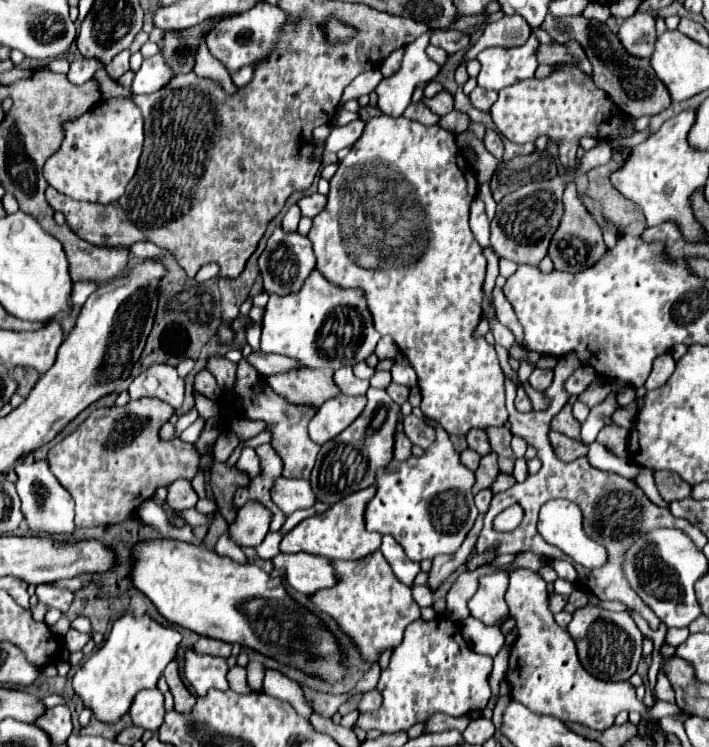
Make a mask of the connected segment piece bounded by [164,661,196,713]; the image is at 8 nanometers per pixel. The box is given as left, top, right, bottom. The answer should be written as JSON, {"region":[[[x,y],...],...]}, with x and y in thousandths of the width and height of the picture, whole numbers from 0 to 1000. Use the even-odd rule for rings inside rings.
{"region":[[[243,885],[243,888],[234,893],[231,906],[234,906],[237,920],[240,920],[240,925],[243,925],[243,930],[245,930],[245,938],[248,938],[248,941],[245,941],[245,952],[251,952],[251,954],[268,954],[271,946],[276,944],[276,933],[274,933],[274,930],[262,922],[262,917],[257,914],[248,885]]]}

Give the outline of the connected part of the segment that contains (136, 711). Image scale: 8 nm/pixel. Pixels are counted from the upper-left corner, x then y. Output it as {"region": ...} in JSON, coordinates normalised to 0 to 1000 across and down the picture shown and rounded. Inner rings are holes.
{"region":[[[203,922],[192,930],[192,938],[186,941],[186,965],[195,973],[223,979],[223,973],[231,965],[231,930],[226,922]]]}

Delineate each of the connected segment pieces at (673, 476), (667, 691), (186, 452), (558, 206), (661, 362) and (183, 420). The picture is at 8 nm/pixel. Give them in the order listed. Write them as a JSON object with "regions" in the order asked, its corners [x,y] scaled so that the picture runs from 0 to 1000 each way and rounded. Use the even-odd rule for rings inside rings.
{"regions":[[[[927,631],[931,632],[931,647],[928,647],[928,655],[931,655],[931,663],[939,673],[948,673],[948,671],[956,671],[962,668],[962,663],[976,663],[976,649],[968,647],[956,633],[951,631]]],[[[931,894],[929,902],[927,905],[927,913],[921,929],[929,938],[952,941],[952,926],[934,894]]],[[[200,531],[200,534],[192,534],[192,537],[178,539],[175,545],[166,545],[166,542],[144,545],[144,548],[130,550],[127,558],[124,558],[118,566],[113,566],[110,574],[107,574],[104,580],[99,580],[93,588],[82,590],[82,593],[68,604],[68,620],[71,620],[73,633],[76,633],[79,641],[82,641],[82,644],[99,657],[102,668],[107,671],[107,695],[104,695],[107,705],[133,705],[133,703],[161,703],[161,700],[172,700],[172,697],[183,695],[189,684],[195,684],[195,679],[200,676],[200,671],[214,668],[223,652],[240,649],[240,647],[245,647],[248,641],[265,641],[265,644],[268,644],[268,641],[276,636],[279,622],[282,622],[282,612],[279,612],[276,601],[274,601],[268,593],[260,593],[260,590],[231,590],[231,588],[226,588],[226,572],[243,558],[243,553],[245,553],[245,548],[243,548],[237,539],[231,539],[231,537],[226,537],[226,534],[217,534],[217,531]]],[[[795,232],[784,234],[773,242],[756,242],[733,250],[731,256],[714,261],[702,277],[700,290],[694,293],[691,304],[691,328],[702,344],[719,347],[725,352],[745,352],[759,355],[770,339],[773,328],[779,323],[779,315],[784,312],[793,290],[795,290],[795,272],[793,272],[793,256],[798,248],[798,240],[810,240],[812,232]]],[[[945,473],[928,475],[928,478],[922,481],[920,499],[917,499],[917,505],[911,507],[911,515],[908,515],[911,523],[920,523],[920,521],[925,521],[925,518],[934,518],[948,499],[951,499],[951,481],[948,481],[948,475],[945,475]]],[[[268,548],[265,553],[260,553],[260,556],[248,564],[248,577],[257,580],[262,572],[268,572],[268,569],[276,564],[276,558],[279,558],[279,550],[276,550],[276,548]]]]}

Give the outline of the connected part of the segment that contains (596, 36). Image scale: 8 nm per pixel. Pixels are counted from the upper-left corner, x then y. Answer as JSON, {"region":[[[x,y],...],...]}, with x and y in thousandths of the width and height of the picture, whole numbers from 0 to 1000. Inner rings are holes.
{"region":[[[773,20],[764,31],[764,39],[787,58],[795,58],[804,52],[818,55],[818,60],[829,71],[829,79],[838,87],[835,103],[838,103],[841,114],[846,114],[846,119],[852,119],[869,135],[869,141],[874,141],[874,146],[880,146],[886,154],[891,154],[891,157],[925,154],[925,151],[937,149],[939,143],[945,143],[948,130],[945,130],[939,114],[922,98],[917,79],[914,76],[903,79],[903,76],[889,74],[880,66],[880,60],[874,58],[872,44],[863,41],[858,36],[858,31],[829,28],[821,20],[818,23],[779,23],[779,20]]]}

